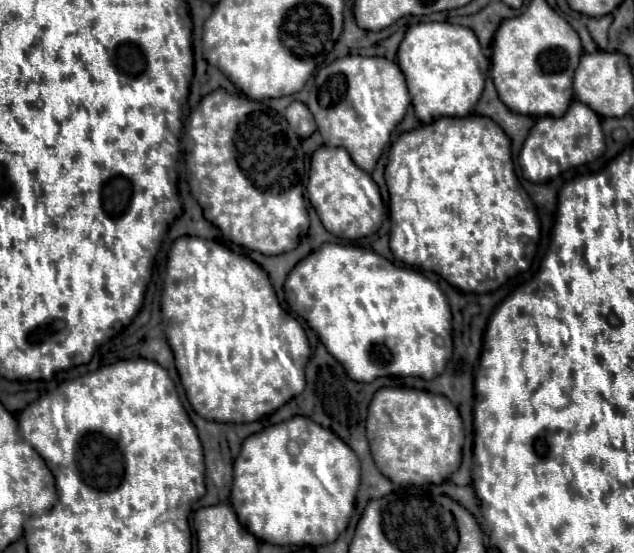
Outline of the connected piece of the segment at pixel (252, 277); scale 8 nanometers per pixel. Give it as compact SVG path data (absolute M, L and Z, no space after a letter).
M194 236L174 240L162 290L162 316L168 316L168 326L170 318L176 320L172 324L178 324L176 330L168 330L168 344L174 350L176 370L186 396L202 418L232 424L256 422L276 412L304 390L304 366L310 356L308 338L298 320L284 314L268 274L250 258L240 256L214 240Z

